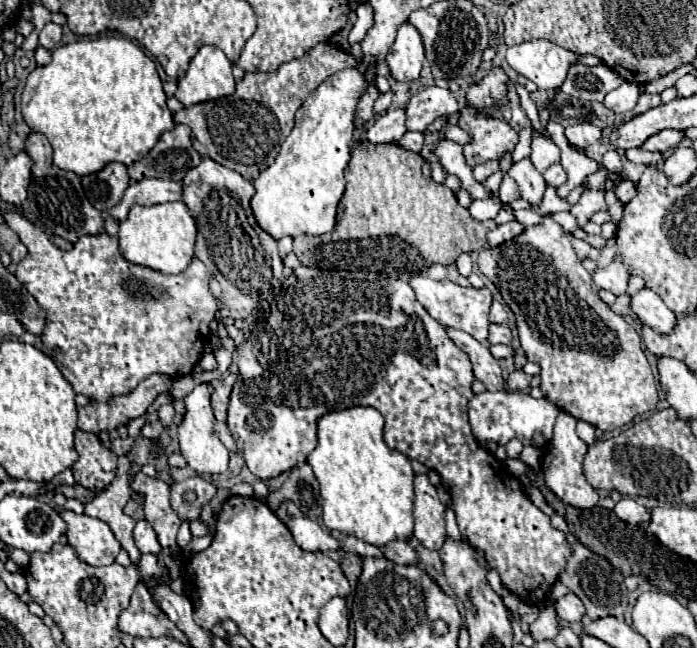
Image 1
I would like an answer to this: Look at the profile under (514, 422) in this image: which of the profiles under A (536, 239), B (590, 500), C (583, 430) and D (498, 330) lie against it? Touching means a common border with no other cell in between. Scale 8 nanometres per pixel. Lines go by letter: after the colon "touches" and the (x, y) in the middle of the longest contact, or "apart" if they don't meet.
A: touches (552, 403)
B: touches (553, 428)
C: apart
D: apart

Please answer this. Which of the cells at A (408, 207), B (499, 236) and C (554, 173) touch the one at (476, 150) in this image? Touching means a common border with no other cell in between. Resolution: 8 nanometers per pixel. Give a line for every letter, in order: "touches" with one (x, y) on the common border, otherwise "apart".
A: apart
B: apart
C: apart

